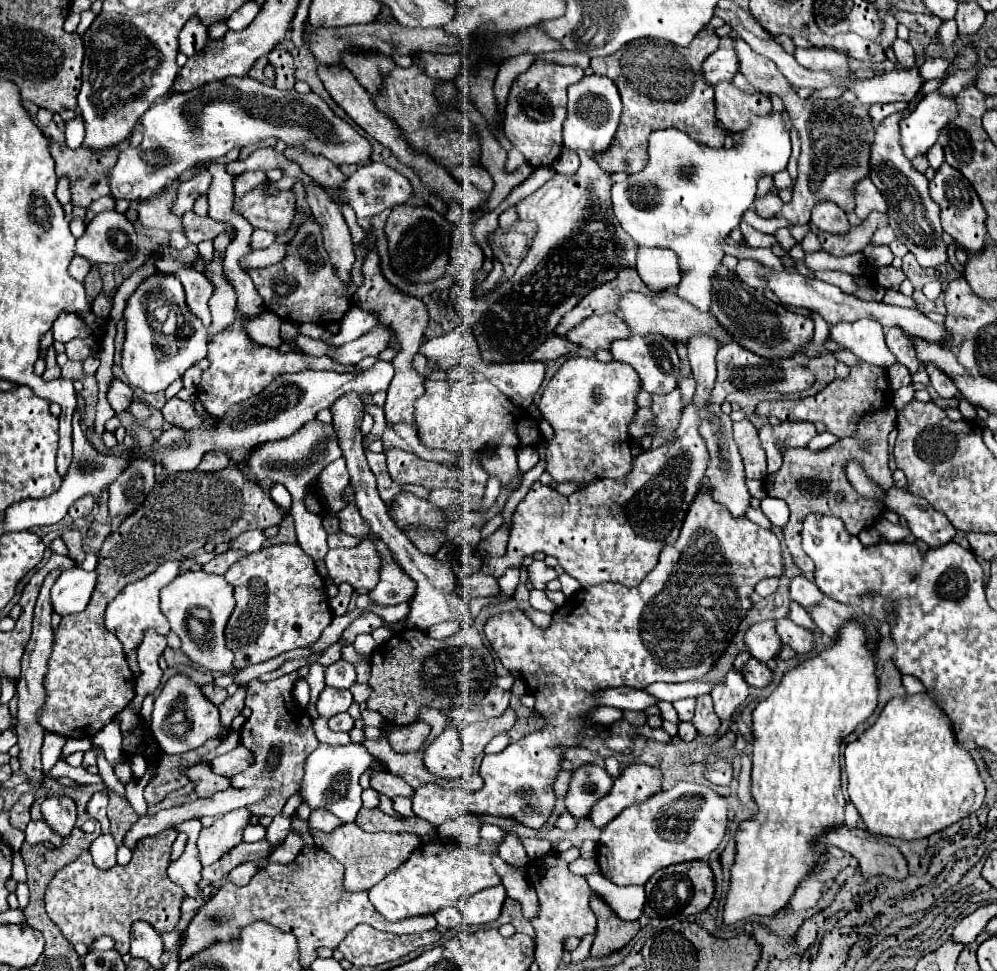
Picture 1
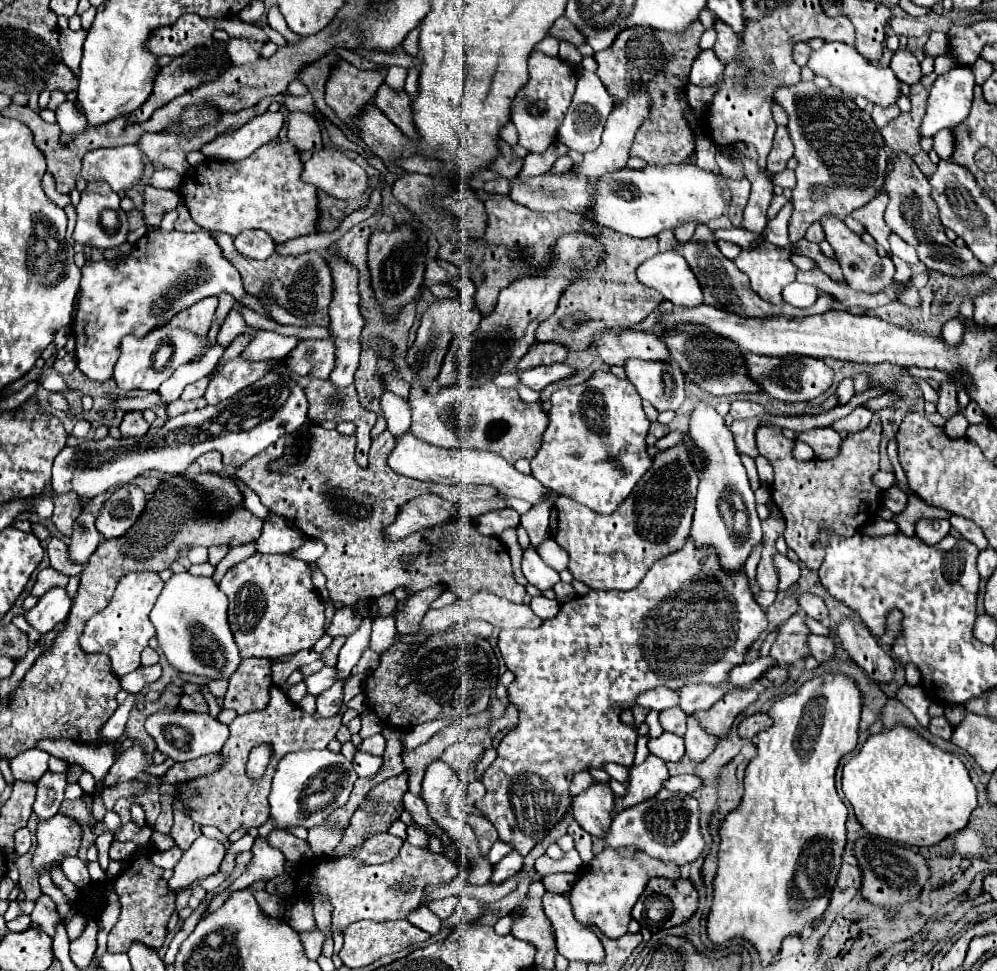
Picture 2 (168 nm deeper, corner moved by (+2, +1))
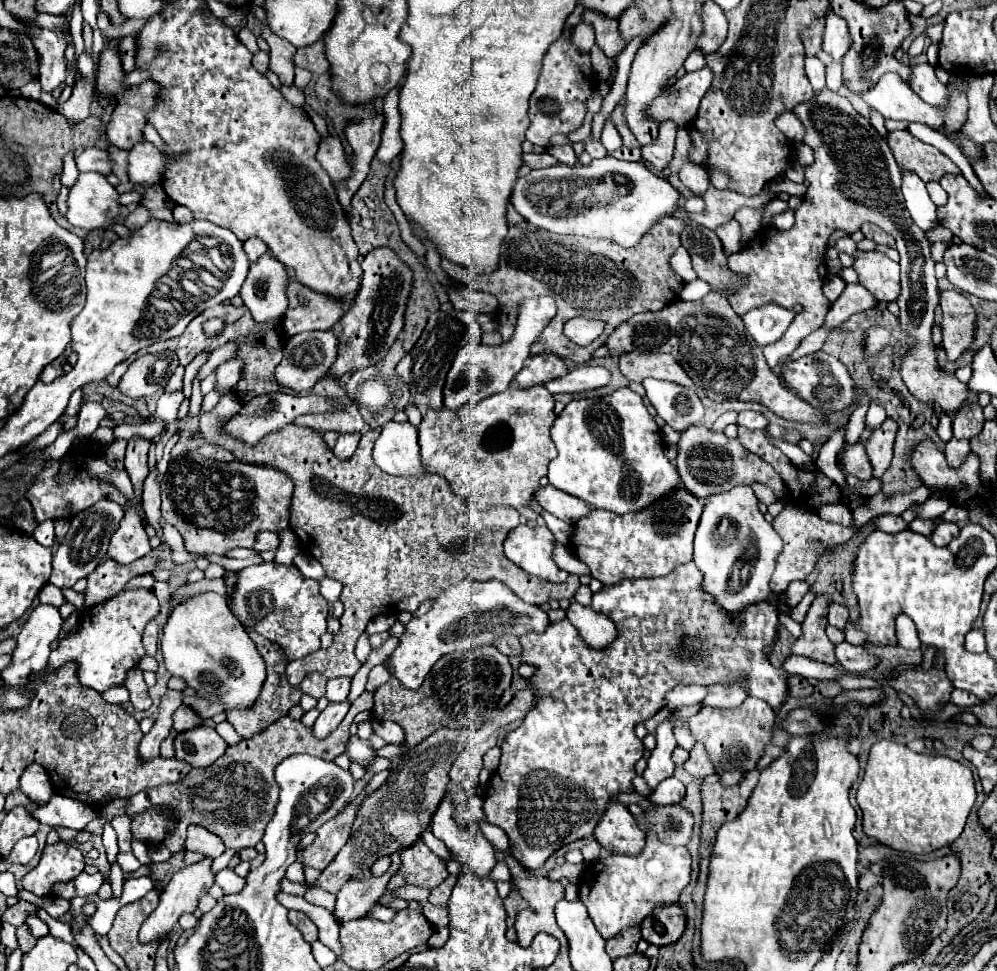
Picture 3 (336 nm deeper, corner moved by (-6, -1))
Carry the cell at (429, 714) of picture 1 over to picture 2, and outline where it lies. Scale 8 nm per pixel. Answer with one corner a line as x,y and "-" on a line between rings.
446,726
440,732
436,732
426,744
418,746
414,750
408,750
402,754
404,770
408,770
408,790
420,798
422,778
428,762
442,756
442,752
458,740
462,732
456,726

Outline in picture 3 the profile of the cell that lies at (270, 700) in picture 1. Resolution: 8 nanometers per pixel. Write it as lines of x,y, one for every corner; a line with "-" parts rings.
362,692
358,700
350,706
348,714
344,716
342,724
324,740
316,740
312,734
312,728
306,728
300,720
292,720
290,716
282,716
278,722
274,722
270,728
254,736
252,740
242,740
236,746
230,746
216,764
208,768
196,768
184,776
184,780
174,784
164,784
160,788
146,788
132,798
128,798
124,810
126,816
134,816
136,812
142,812
144,808
164,804
176,808
176,830
166,836
164,846
170,852
184,852
186,842
186,828
190,824
198,824
208,828
212,834
216,834
226,848
242,850
256,846
262,836
268,820
272,820
272,812
278,804
280,786
274,780
274,768
292,754
310,754
318,756
322,760
334,760
336,756
344,754
346,744
350,740
350,724
354,716
362,710
372,710
374,700
372,692

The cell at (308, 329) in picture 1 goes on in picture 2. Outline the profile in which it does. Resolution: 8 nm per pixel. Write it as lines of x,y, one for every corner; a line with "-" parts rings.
148,230
126,260
118,260
116,264
106,260
86,262
80,290
78,316
72,324
72,334
76,336
76,362
88,378
100,382
112,376
112,368
120,354
120,340
126,334
144,336
172,320
182,308
188,308
206,296
230,292
237,301
267,315
261,303
244,292
238,270
224,260
220,248
204,230
188,234

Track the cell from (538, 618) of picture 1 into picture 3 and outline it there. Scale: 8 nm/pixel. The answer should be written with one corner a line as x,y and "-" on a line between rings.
462,580
460,584
448,586
432,600
430,612
420,618
412,618
406,624
404,634
398,638
400,644
390,656
390,674
408,690
418,690
432,670
436,660
450,652
474,650
480,646
494,646
502,634
522,636
528,632
544,632
550,624
548,614
534,604
520,600
500,580

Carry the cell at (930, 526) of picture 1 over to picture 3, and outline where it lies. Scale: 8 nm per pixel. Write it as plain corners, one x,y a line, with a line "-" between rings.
942,522
942,524
938,524
938,528
936,528
936,532
930,536
930,540
932,540
936,546
948,546
958,534
960,534
958,524

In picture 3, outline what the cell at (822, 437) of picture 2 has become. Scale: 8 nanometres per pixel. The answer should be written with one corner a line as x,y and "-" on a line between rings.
860,442
846,448
842,462
844,462
844,470
850,472
852,476
856,476
860,480
872,478
872,464
868,464
868,454

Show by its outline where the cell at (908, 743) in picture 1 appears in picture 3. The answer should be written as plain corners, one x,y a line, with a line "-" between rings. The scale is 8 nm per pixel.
880,740
870,748
856,800
864,812
864,834
868,838
900,852
930,854
962,834
976,790
972,772
960,762
946,756
916,754
902,744

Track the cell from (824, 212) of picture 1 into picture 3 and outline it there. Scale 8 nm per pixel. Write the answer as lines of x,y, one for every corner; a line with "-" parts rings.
856,252
854,256
860,284
880,302
894,302
900,296
900,266
878,252

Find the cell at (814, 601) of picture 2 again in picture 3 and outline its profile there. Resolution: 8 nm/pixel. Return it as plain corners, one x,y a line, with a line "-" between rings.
830,604
828,608
828,624
844,630
848,622
848,608
844,604

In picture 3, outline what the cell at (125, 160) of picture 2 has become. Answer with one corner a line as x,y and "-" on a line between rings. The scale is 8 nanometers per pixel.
86,148
84,152
76,154
76,166
78,172
100,172
100,174
112,172
112,162
108,160
108,154
98,148

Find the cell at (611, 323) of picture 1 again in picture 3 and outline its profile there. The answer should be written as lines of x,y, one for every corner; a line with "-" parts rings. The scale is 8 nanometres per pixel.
624,354
620,356
620,372
630,382
642,382
644,378
668,380
680,386
692,386
688,374
680,368
680,364
668,354

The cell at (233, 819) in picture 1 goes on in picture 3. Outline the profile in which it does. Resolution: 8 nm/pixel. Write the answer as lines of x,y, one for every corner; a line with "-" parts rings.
204,858
202,862
198,862
198,864
192,864
192,866
186,866
184,870
180,870
180,872
176,872
174,876
172,876
172,880
168,882
168,886
162,890
162,894
160,894
160,904
158,904
158,908
148,916
148,920
142,924
142,928
140,928
140,934
138,934
138,940
142,942
142,944
148,944
148,942
160,942
160,940
164,940
172,930
174,930
174,926
176,926
176,922
178,922
178,918
182,916
182,914
192,914
194,910
196,910
196,906
198,906
198,900
202,898
202,894
206,894
208,890
210,890
210,886
214,884
214,874
210,872
210,864
212,864
212,860
210,858

